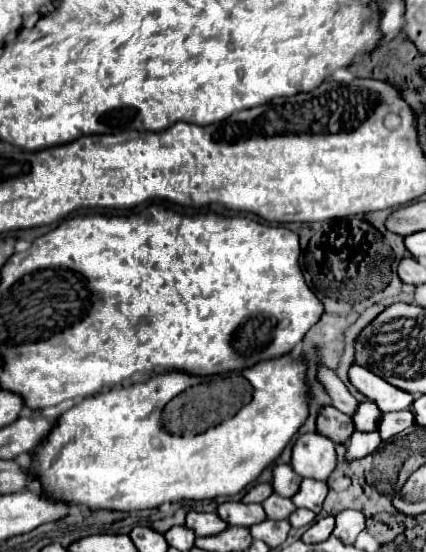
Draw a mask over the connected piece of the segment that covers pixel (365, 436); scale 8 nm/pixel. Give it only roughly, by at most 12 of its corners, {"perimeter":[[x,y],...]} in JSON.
{"perimeter":[[354,431],[346,459],[366,457],[380,447],[378,431]]}

